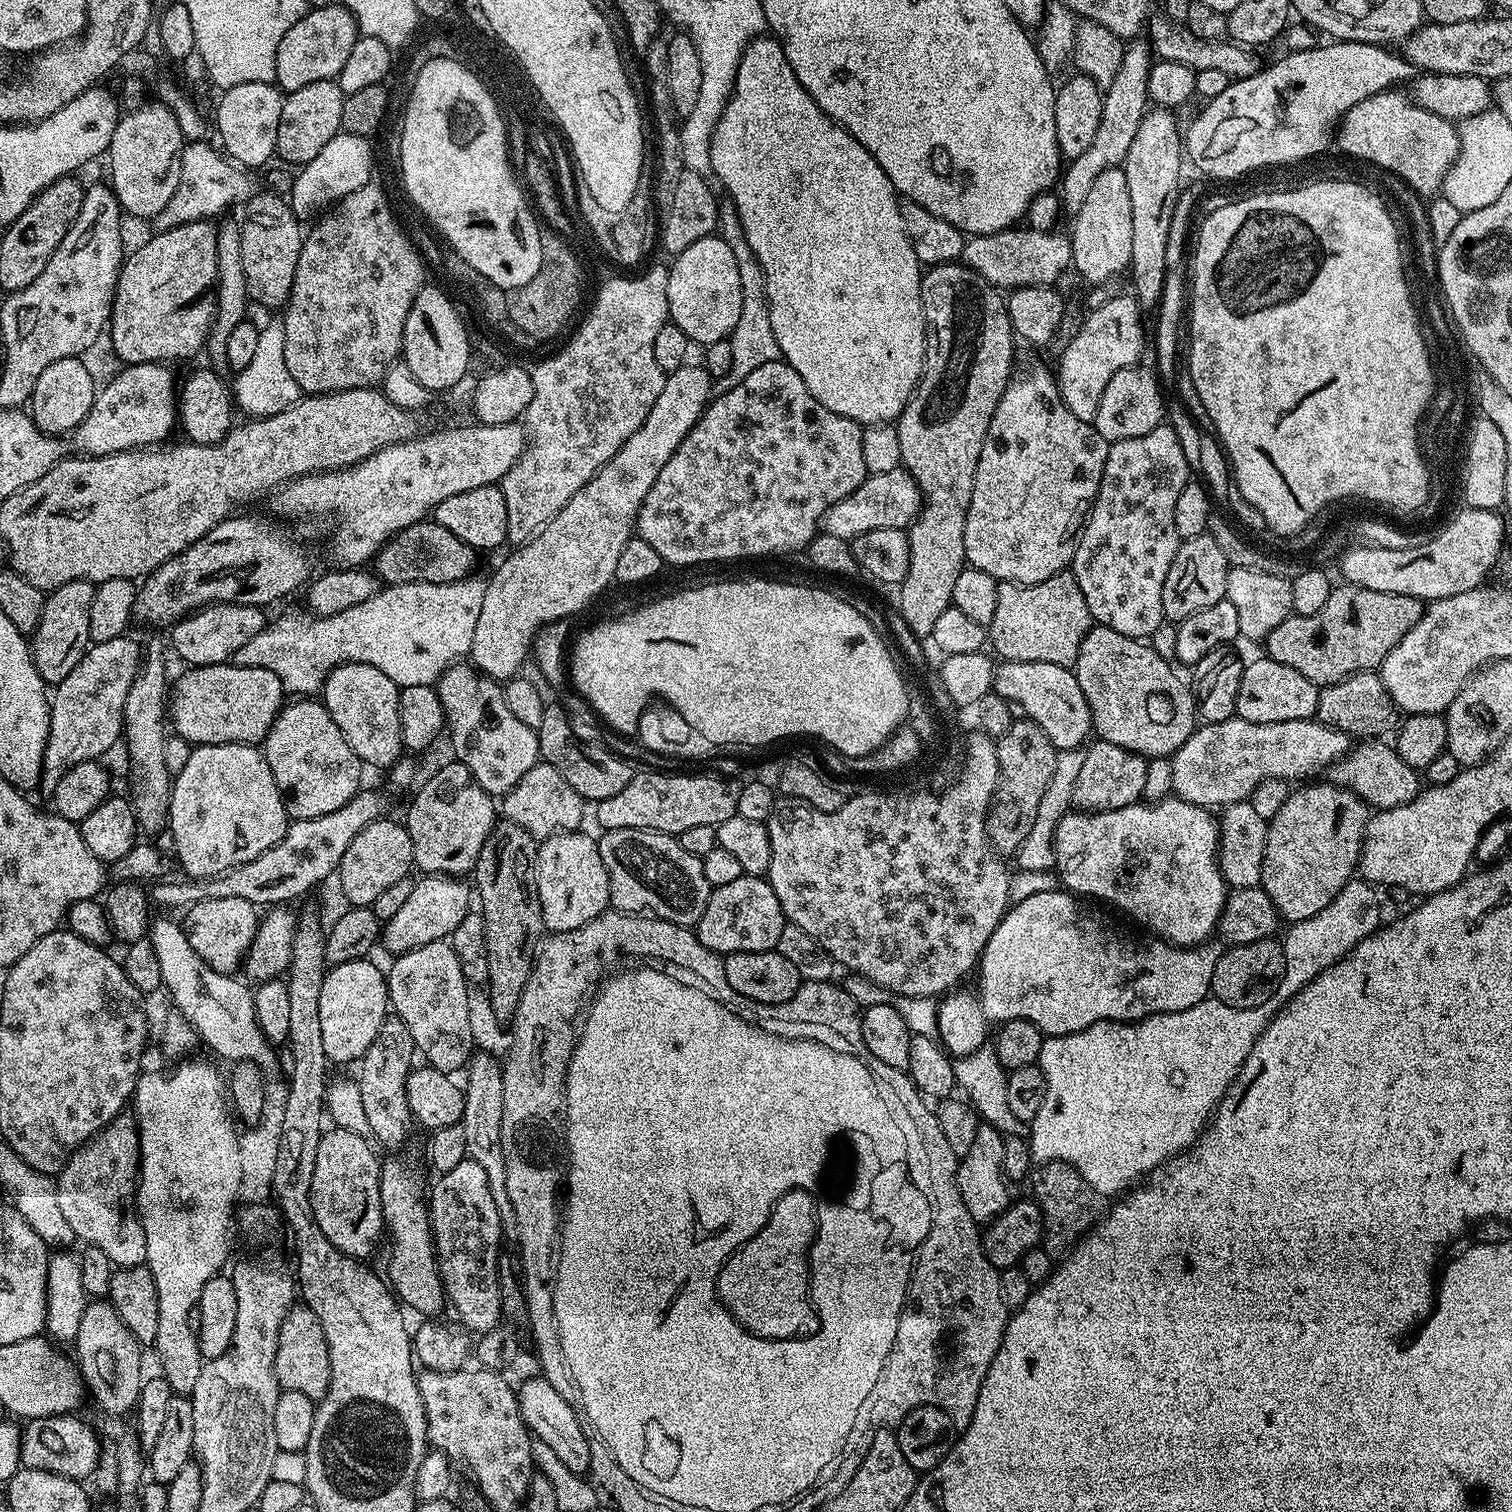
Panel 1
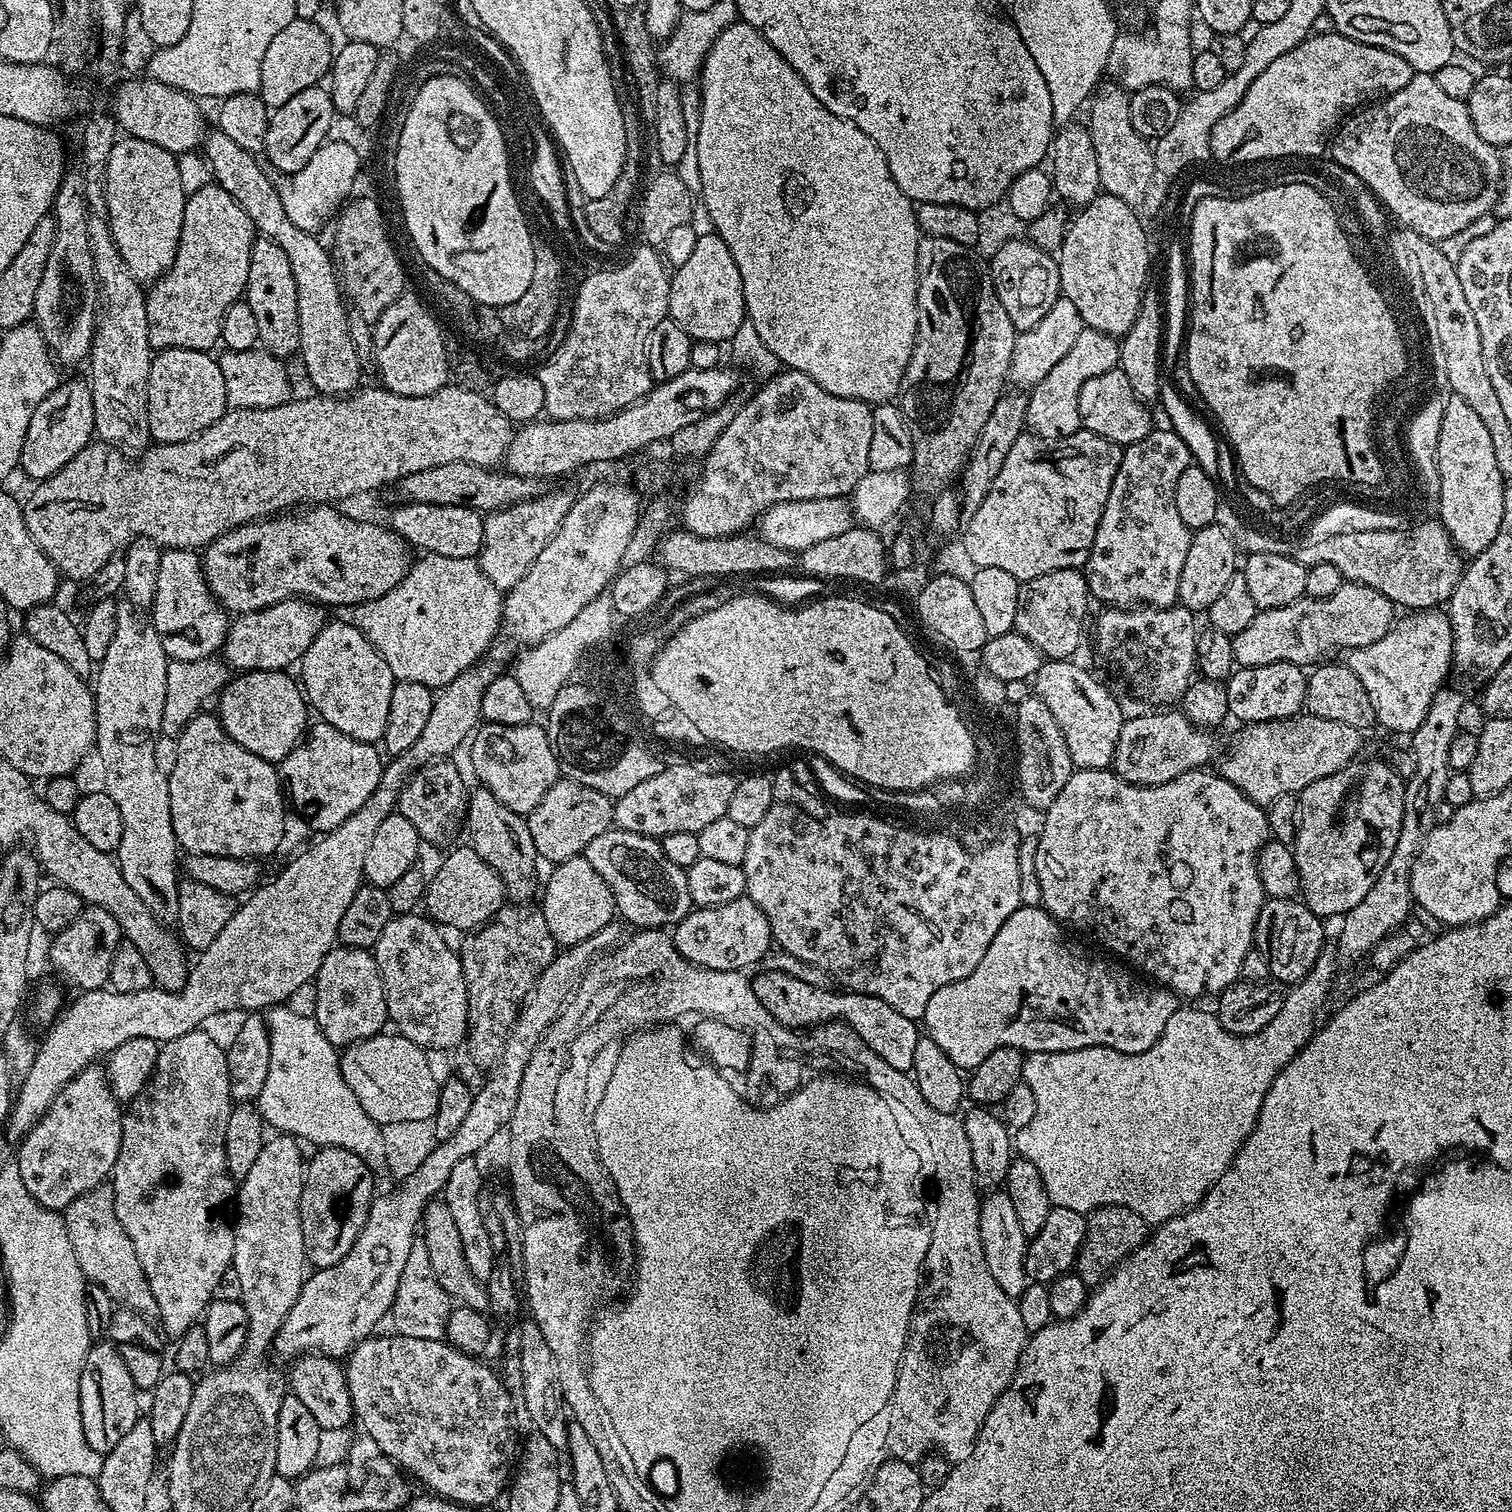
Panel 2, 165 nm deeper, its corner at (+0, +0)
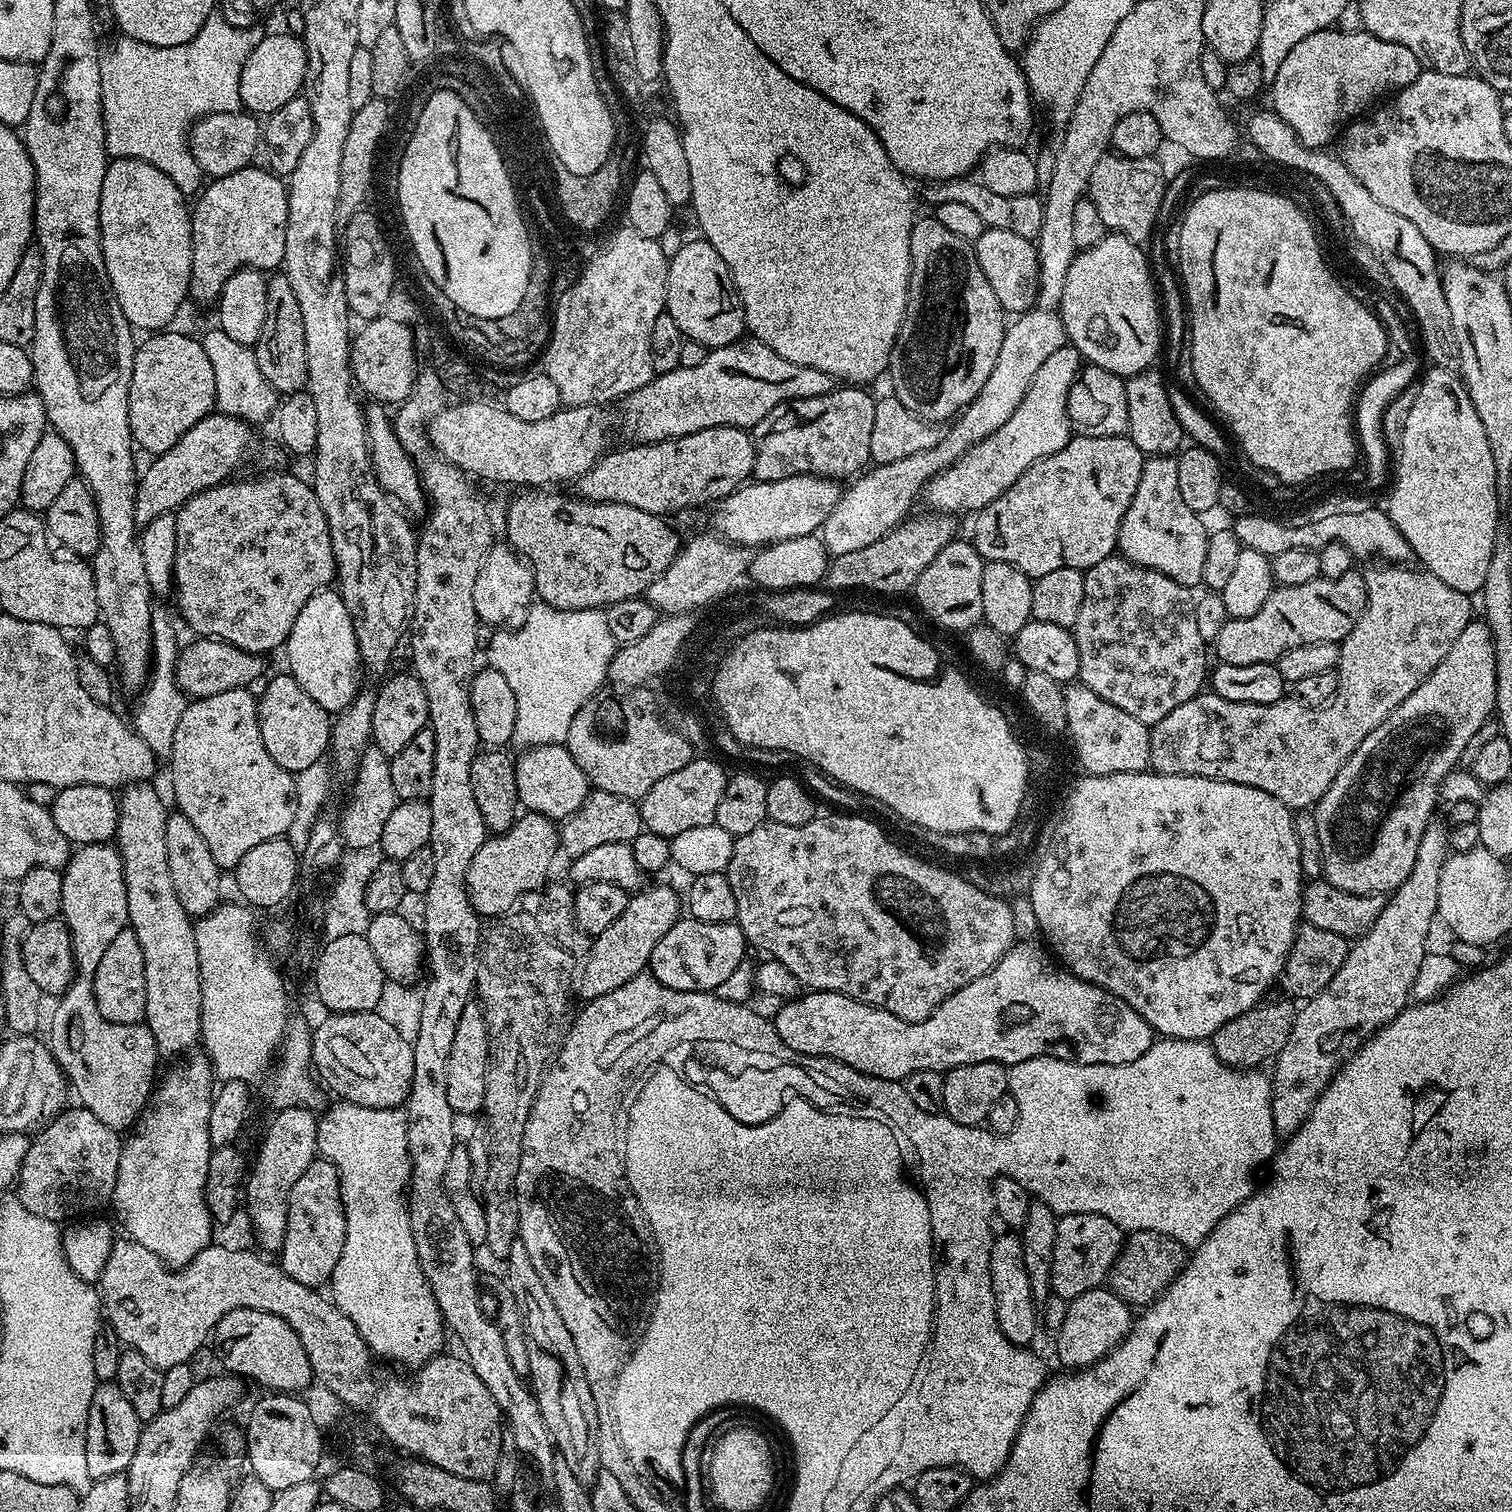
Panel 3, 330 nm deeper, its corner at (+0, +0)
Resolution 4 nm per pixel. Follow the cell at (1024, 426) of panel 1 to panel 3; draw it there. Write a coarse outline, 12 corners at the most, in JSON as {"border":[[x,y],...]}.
{"border":[[1073,435],[975,513],[986,562],[1033,578],[1117,551],[1146,457]]}

